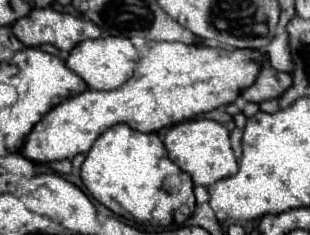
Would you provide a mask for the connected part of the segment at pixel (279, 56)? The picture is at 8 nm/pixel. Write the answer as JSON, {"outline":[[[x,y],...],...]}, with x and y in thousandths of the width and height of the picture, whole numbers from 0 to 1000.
{"outline":[[[923,145],[890,153],[890,162],[865,187],[858,221],[865,221],[865,264],[871,264],[877,289],[890,289],[890,298],[903,298],[903,306],[935,306],[935,298],[942,298]]]}

